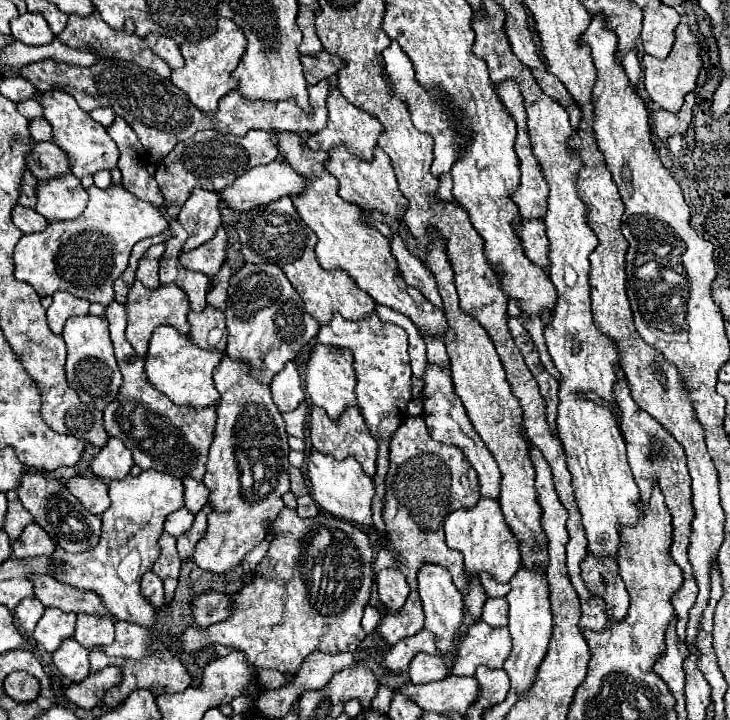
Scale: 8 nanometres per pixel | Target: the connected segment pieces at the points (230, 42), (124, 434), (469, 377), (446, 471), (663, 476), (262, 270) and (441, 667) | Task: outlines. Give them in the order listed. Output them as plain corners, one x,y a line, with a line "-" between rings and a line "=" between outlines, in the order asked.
221,18
217,22
217,30
199,40
199,42
187,42
181,46
181,54
185,58
185,66
171,72
171,80
177,88
181,88
187,98
203,112
213,114
217,110
217,102
221,96
225,96
229,90
235,90
235,78
231,78
231,72
237,68
243,52
247,48
247,40
243,32
227,18
=
111,302
107,306
105,318
109,320
109,330
111,330
111,340
115,346
115,356
117,356
117,364
121,368
123,374
123,388
119,390
119,396
103,410
103,426
105,432
109,436
119,436
123,440
123,444
133,452
135,464
141,466
141,470
161,470
161,472
171,472
177,478
183,476
191,476
195,480
201,480
205,474
205,462
207,462
207,452
211,444
203,444
203,408
191,408
191,406
177,406
173,404
163,392
155,390
155,386
147,380
145,374
145,358
139,356
137,352
133,352
131,344
127,344
125,338
125,328
127,328
127,308
125,304
119,302
=
435,236
435,244
431,244
431,252
427,258
429,270
437,278
437,288
443,298
443,310
451,324
451,340
445,340
447,354
451,358
451,374
453,374
453,386
457,396
461,398
467,416
481,436
483,444
493,454
499,472
501,472
501,510
505,514
507,526
519,540
521,550
521,566
531,570
547,570
549,554
547,554
547,536
541,528
541,506
537,500
535,490
535,466
531,462
531,442
523,436
523,408
519,400
511,394
505,370
501,366
501,360
493,348
491,338
481,328
477,320
471,316
465,316
459,308
455,284
453,284
453,270
449,266
447,254
443,250
443,240
=
407,416
407,420
403,420
391,440
389,452
389,472
385,478
387,500
383,508
387,538
381,540
381,546
391,544
399,552
399,570
405,574
411,590
417,590
417,572
425,564
439,564
447,568
455,586
463,592
465,608
475,618
481,618
481,608
487,594
481,584
471,584
471,588
467,588
467,580
463,576
463,554
451,550
445,544
443,534
443,522
451,512
477,504
479,482
475,470
467,464
461,448
433,440
421,416
=
627,380
617,382
617,404
621,410
619,426
621,426
621,432
625,436
627,458
631,472
633,472
633,478
641,490
641,502
643,504
649,502
653,484
657,484
661,488
661,492
665,494
665,504
673,516
673,544
671,544
669,552
671,552
671,558
675,560
675,564
683,570
685,582
683,582
683,588
671,600
673,600
673,608
675,608
677,618
679,618
677,620
677,634
681,640
685,640
687,616
689,616
689,610
695,604
695,596
697,596
697,582
693,576
691,562
687,558
687,536
691,532
693,508
691,508
691,478
689,478
687,464
685,464
685,452
677,444
677,440
655,418
651,418
647,412
637,408
635,400
629,394
=
245,264
231,276
225,318
229,332
227,356
243,360
249,366
249,374
265,386
319,332
319,324
305,312
301,296
277,264
=
417,654
409,666
409,678
413,684
427,684
435,680
445,680
449,674
441,656
433,654

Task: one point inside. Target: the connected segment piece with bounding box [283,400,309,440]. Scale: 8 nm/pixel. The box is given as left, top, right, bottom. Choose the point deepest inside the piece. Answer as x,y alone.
295,420

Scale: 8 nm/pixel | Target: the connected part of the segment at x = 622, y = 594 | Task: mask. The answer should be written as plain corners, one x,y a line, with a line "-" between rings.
591,554
581,564
581,576
585,586
605,600
605,610
615,620
623,620
629,608
629,594
619,574
615,560
593,560

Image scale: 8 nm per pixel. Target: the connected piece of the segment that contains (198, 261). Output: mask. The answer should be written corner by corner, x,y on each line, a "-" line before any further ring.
219,226
219,230
211,240
192,251
183,253
179,260
182,266
189,270
215,276
225,258
227,258
227,232
223,226

